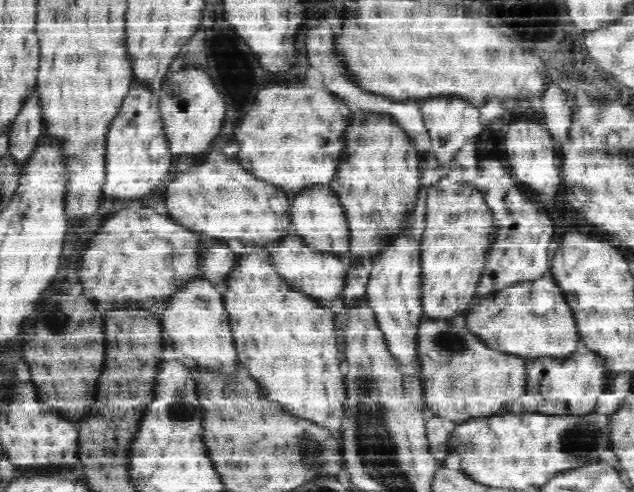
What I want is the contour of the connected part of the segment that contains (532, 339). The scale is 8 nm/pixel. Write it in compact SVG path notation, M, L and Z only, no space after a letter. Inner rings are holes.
M546 274L531 282L522 282L489 297L480 298L466 315L467 327L481 337L490 347L524 355L526 357L564 357L583 350L575 311L568 303L564 290L550 275Z

